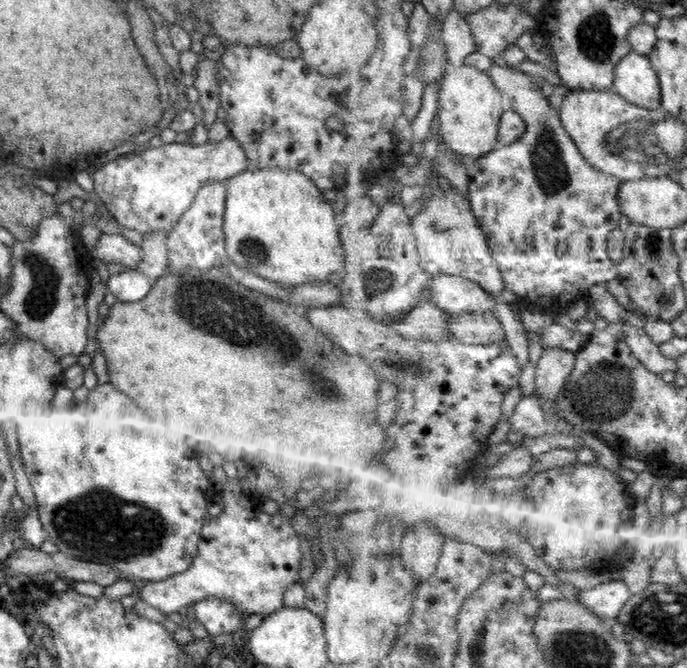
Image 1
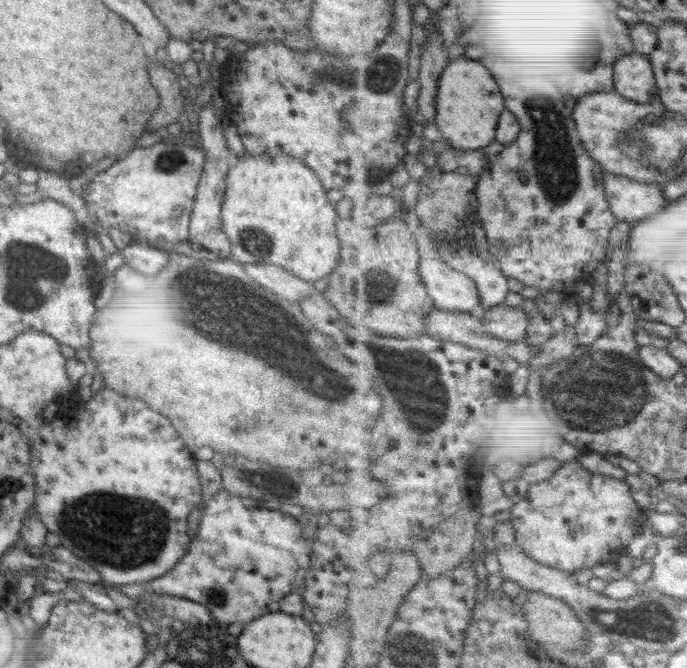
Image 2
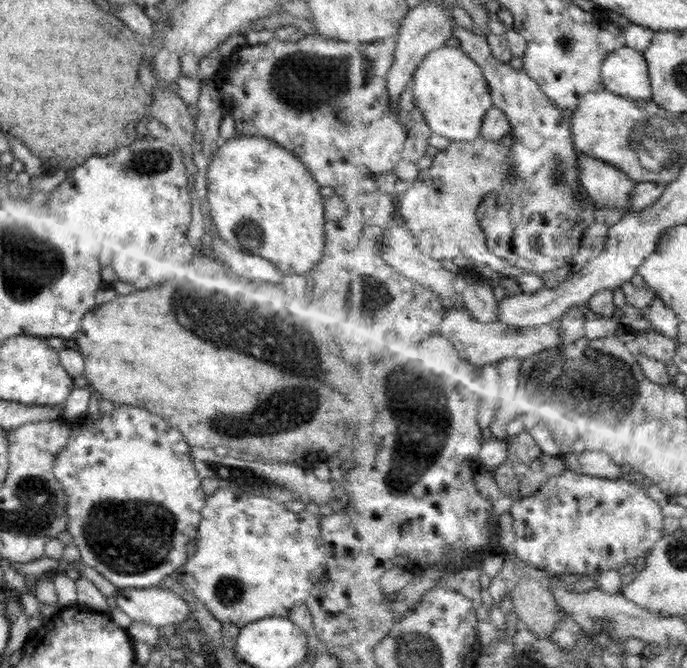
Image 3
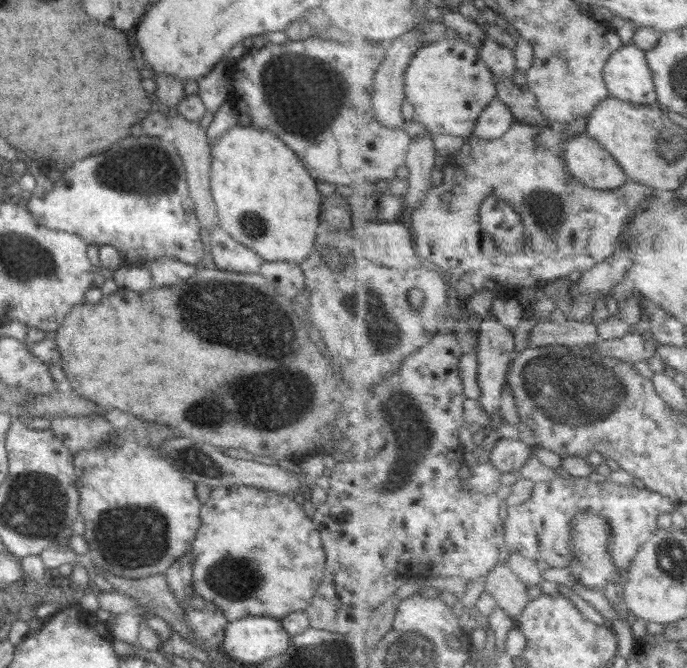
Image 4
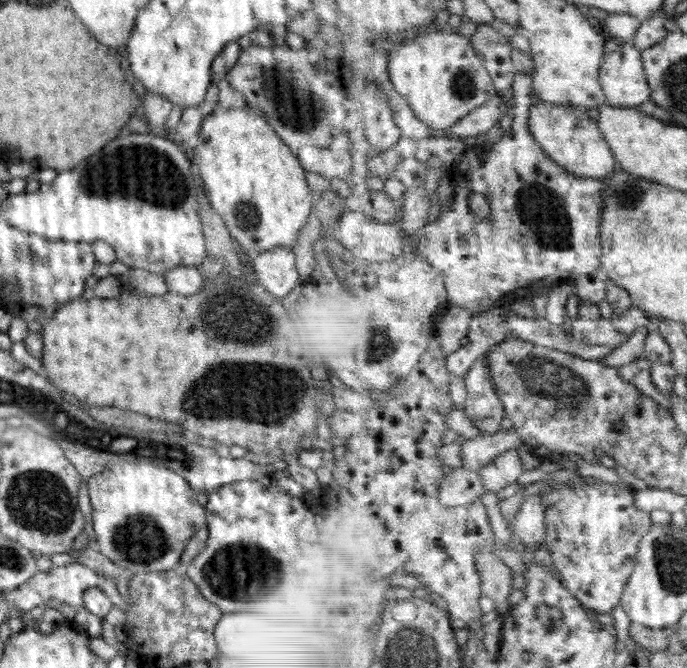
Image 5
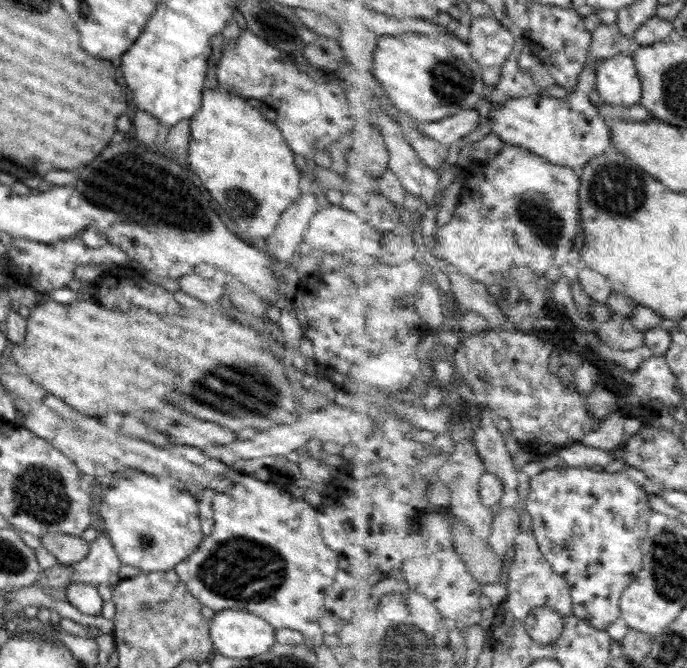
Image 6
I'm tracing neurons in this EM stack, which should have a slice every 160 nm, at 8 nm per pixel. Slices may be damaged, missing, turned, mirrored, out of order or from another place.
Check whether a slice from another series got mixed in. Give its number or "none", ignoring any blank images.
none

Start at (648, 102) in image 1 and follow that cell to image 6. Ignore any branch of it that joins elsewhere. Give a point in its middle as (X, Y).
(619, 83)

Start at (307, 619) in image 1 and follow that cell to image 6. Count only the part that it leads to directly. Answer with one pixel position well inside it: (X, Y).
(235, 634)

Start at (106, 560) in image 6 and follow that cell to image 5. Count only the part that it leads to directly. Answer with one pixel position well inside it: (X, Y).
(67, 583)

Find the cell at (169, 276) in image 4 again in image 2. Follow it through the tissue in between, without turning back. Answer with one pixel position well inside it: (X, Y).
(143, 259)

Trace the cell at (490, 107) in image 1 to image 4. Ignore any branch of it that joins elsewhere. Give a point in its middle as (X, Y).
(449, 85)

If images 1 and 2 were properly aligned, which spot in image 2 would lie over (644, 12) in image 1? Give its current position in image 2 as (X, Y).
(649, 13)

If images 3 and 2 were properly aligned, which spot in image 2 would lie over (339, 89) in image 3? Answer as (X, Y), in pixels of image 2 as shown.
(344, 91)

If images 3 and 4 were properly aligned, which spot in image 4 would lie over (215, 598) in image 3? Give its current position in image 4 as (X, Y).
(210, 596)

